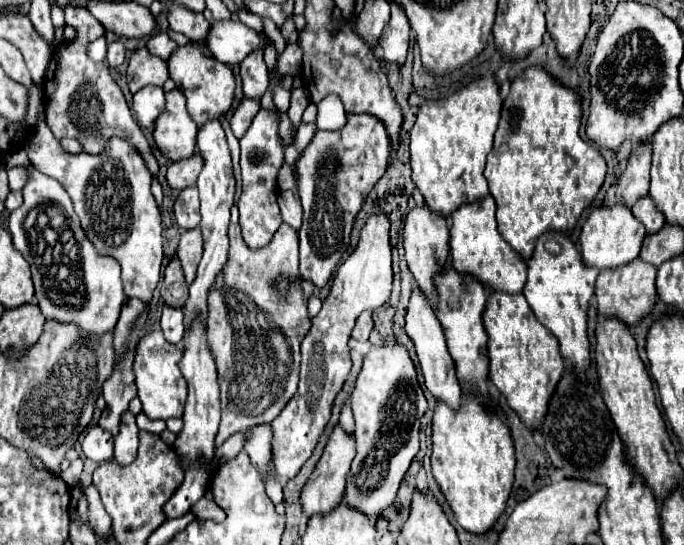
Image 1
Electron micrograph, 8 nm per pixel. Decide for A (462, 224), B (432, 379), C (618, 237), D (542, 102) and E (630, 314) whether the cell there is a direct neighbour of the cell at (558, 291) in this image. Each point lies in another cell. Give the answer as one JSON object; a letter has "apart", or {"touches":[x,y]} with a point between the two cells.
{"A":{"touches":[526,276]},"B":"apart","C":{"touches":[585,261]},"D":{"touches":[534,245]},"E":{"touches":[594,285]}}

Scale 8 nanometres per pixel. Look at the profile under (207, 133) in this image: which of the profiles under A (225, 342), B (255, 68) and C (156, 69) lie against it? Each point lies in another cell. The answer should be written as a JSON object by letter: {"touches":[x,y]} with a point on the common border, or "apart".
{"A":{"touches":[218,272]},"B":"apart","C":"apart"}

